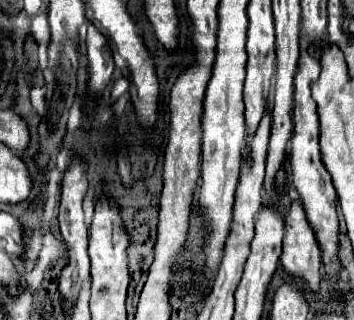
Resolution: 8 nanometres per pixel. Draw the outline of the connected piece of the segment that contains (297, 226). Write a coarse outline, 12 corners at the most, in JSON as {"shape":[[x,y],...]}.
{"shape":[[297,198],[285,218],[281,266],[319,292],[321,250]]}

